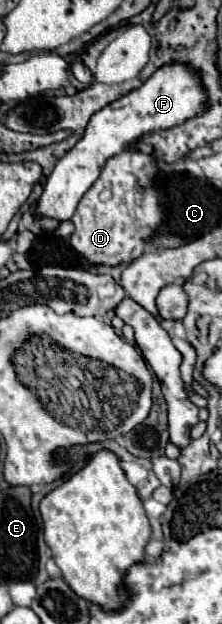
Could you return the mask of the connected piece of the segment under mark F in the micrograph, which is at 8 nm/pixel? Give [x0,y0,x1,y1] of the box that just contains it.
[34,64,204,220]

